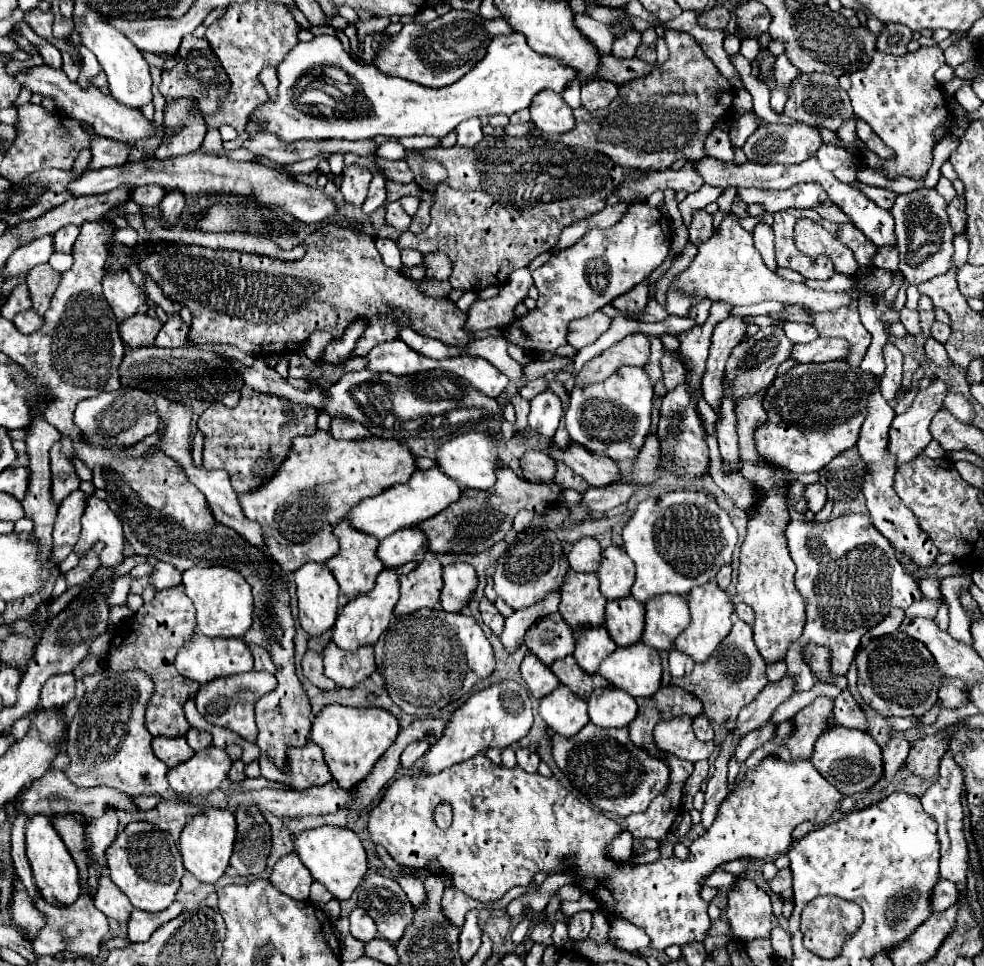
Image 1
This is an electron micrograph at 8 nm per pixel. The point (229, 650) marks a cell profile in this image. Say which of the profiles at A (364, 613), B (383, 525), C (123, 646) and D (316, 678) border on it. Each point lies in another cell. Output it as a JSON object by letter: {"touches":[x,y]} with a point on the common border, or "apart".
{"A":"apart","B":"apart","C":{"touches":[177,668]},"D":"apart"}

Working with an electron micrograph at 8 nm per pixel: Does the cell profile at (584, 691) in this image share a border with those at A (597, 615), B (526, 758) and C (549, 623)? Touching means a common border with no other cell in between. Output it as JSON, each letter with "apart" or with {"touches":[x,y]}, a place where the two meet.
{"A":"apart","B":"apart","C":{"touches":[560,659]}}

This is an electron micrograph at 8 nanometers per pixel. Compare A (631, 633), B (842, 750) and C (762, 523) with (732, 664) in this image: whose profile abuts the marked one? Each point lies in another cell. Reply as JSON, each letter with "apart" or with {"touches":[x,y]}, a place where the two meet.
{"A":"apart","B":"apart","C":{"touches":[757,648]}}

